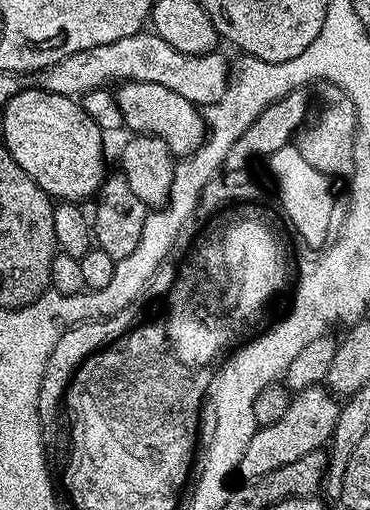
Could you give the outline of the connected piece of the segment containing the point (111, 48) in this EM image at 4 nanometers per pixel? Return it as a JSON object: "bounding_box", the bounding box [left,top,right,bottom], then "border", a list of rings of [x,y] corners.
{"bounding_box":[37,33,229,109],"border":[[[140,33],[121,37],[121,41],[113,41],[113,45],[97,45],[93,49],[73,53],[61,61],[57,61],[52,67],[45,67],[38,72],[37,79],[39,80],[37,80],[37,83],[42,90],[52,91],[54,95],[82,97],[87,92],[95,90],[96,87],[104,85],[118,85],[124,81],[149,81],[153,85],[165,85],[165,89],[173,89],[173,93],[181,93],[181,97],[185,97],[185,101],[206,109],[210,103],[221,101],[221,97],[227,92],[229,82],[227,59],[219,54],[186,55],[177,49],[173,49],[173,45],[166,43],[157,34]]]}

